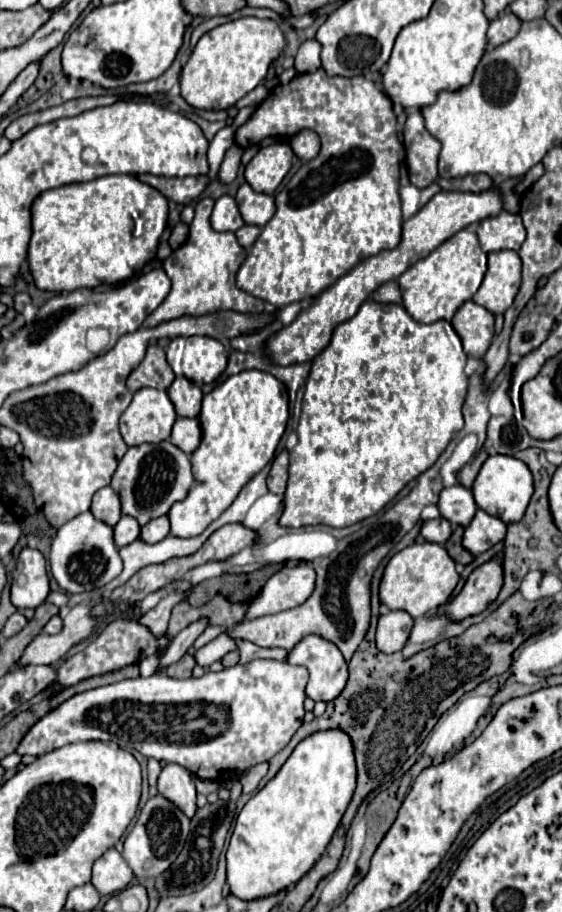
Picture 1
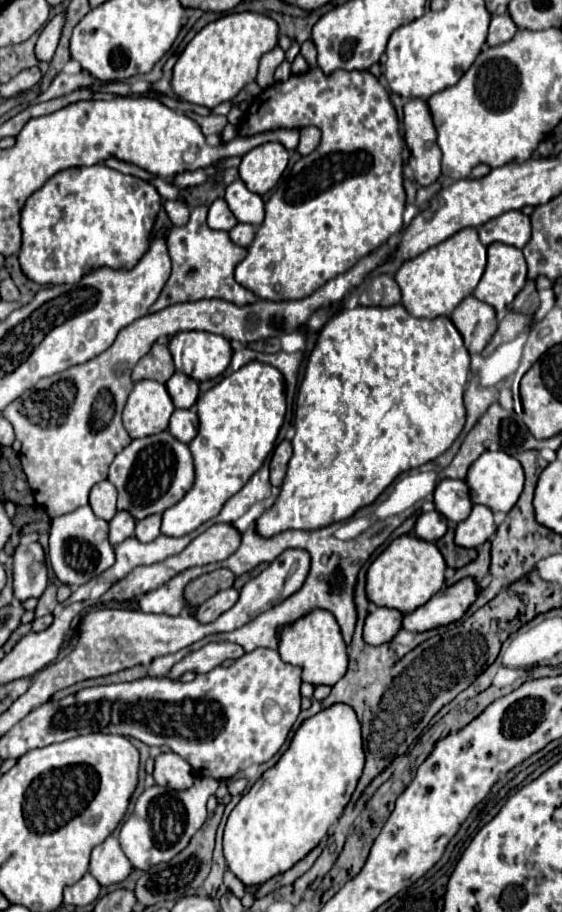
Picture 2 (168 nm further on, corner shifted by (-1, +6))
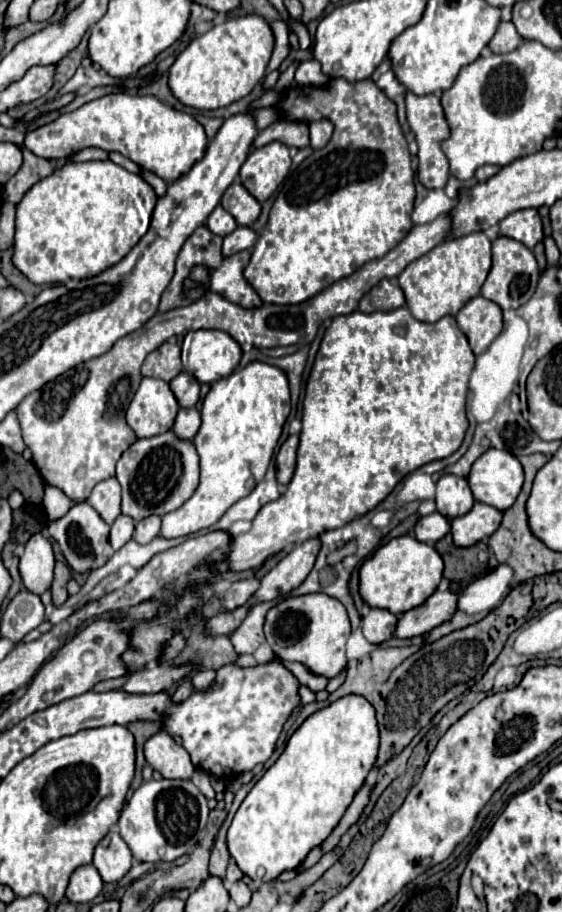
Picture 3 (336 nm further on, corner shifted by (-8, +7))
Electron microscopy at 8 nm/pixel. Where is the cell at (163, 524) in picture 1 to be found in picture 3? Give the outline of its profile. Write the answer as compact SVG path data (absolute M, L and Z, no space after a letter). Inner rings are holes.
M148 516L148 518L140 520L140 522L136 522L134 540L138 544L148 544L158 534L160 534L160 516Z

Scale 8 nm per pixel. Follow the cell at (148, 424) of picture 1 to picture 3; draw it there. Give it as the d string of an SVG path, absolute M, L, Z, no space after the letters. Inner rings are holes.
M142 378L126 410L126 422L138 438L158 436L172 428L178 408L168 382L160 378Z

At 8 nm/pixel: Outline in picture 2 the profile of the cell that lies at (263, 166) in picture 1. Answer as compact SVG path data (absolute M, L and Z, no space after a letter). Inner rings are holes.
M265 143L243 155L239 165L241 181L253 193L267 193L283 175L289 153L281 143Z

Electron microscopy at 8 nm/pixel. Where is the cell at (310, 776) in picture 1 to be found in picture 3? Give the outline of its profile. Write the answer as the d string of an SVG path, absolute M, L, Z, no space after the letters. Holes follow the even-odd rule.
M348 694L328 704L326 708L308 716L302 726L290 736L280 758L266 770L266 774L254 784L244 802L234 814L228 828L228 850L238 868L252 880L270 882L284 870L300 866L312 848L322 844L336 828L354 794L362 788L370 768L378 754L378 720L374 706L358 694Z

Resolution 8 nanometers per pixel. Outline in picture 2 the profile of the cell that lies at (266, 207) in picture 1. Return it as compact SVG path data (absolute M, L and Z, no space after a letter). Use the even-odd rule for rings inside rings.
M241 179L233 181L227 187L225 201L229 203L229 209L233 211L237 221L249 223L249 225L255 225L255 227L259 227L263 223L263 217L265 217L263 199L257 193L249 191L247 185Z

